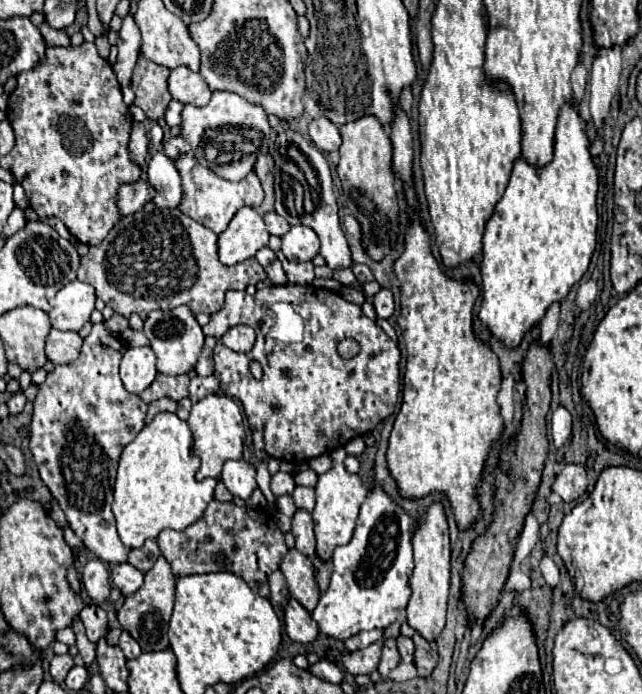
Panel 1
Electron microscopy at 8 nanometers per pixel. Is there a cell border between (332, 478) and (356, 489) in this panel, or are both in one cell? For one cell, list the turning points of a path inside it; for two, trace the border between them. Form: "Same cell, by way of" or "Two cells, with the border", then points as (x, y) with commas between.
Same cell, by way of (342, 488)

